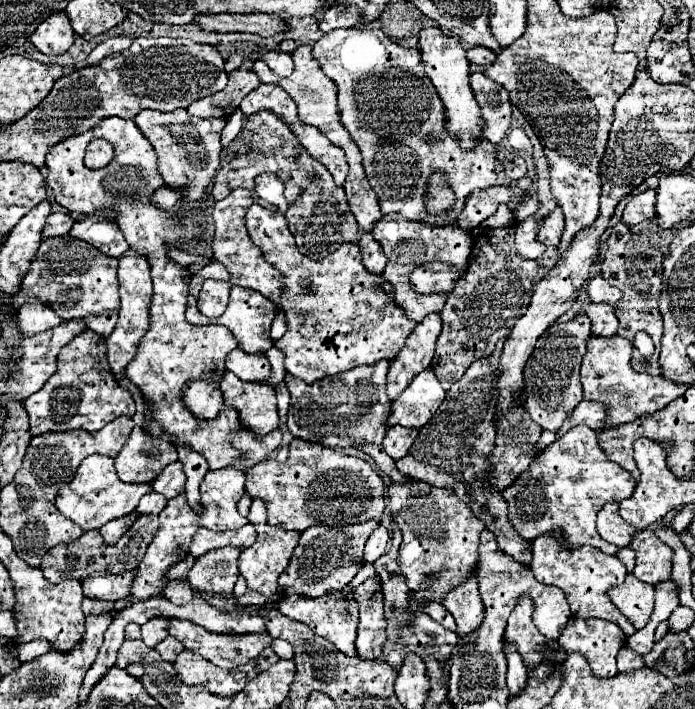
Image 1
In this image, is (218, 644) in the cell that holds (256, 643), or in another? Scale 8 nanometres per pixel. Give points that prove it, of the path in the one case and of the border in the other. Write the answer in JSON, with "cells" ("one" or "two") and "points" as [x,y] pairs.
{"cells":"one","points":[[238,643]]}

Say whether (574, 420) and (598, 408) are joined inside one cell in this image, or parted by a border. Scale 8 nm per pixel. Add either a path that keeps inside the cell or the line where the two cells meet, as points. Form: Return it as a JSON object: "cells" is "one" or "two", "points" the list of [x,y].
{"cells":"one","points":[[586,412]]}

